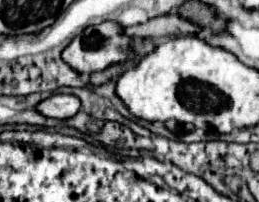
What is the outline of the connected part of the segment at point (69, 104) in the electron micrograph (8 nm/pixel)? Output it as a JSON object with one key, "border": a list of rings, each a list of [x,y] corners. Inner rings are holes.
{"border":[[[50,95],[36,107],[42,115],[54,117],[54,119],[70,119],[80,111],[80,99],[76,95]]]}

